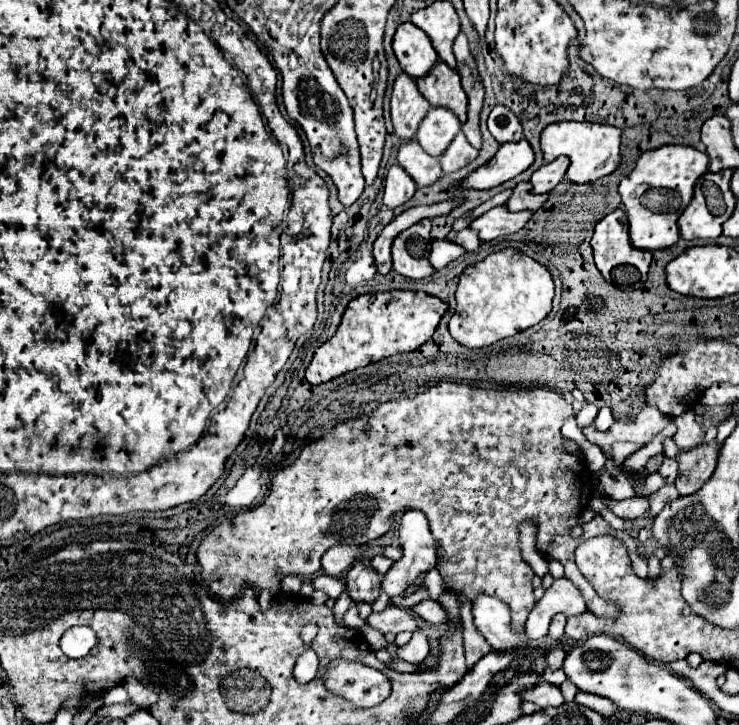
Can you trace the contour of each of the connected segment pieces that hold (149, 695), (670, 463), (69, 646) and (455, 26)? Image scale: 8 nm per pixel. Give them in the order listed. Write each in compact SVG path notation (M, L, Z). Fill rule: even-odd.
M128 677L128 681L124 681L124 689L126 689L128 695L130 695L130 703L138 705L140 709L146 709L146 707L150 707L150 705L154 705L154 703L158 701L156 693L150 691L150 689L146 689L146 687L144 687L140 681L136 681L134 677Z
M664 459L664 463L660 465L660 469L658 469L658 473L666 479L666 483L674 483L674 479L676 479L676 473L678 473L678 469L676 469L676 459Z
M84 625L68 629L60 639L60 647L68 657L84 657L90 653L94 645L96 645L96 635L90 627Z
M438 1L412 15L412 23L420 27L432 41L436 53L444 63L456 69L452 43L460 33L460 19L450 1Z

